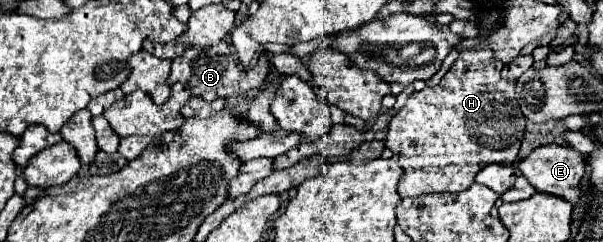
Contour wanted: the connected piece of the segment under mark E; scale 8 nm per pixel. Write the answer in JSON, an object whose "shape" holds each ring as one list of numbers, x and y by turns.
{"shape":[[540,146,528,158,520,160,516,166,538,192,554,194,558,198,564,198,572,206,578,206,582,196,580,182,586,176,586,160,578,150,564,148,564,146]]}

